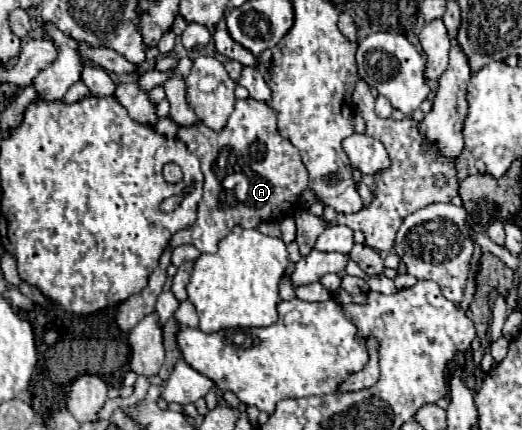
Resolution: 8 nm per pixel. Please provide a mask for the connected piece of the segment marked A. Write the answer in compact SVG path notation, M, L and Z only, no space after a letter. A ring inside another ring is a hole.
M255 98L235 100L233 114L223 130L215 132L215 130L207 128L203 122L195 122L193 126L187 126L187 128L179 126L177 136L201 160L201 170L205 174L205 186L203 186L203 198L199 202L197 222L191 228L181 230L171 238L169 246L173 246L173 248L177 248L181 244L193 244L197 250L213 254L213 252L217 252L217 242L233 226L257 228L261 222L267 222L267 220L281 222L283 218L291 216L299 204L301 194L307 188L307 170L301 160L301 154L287 138L279 136L277 112L267 102L261 102Z

